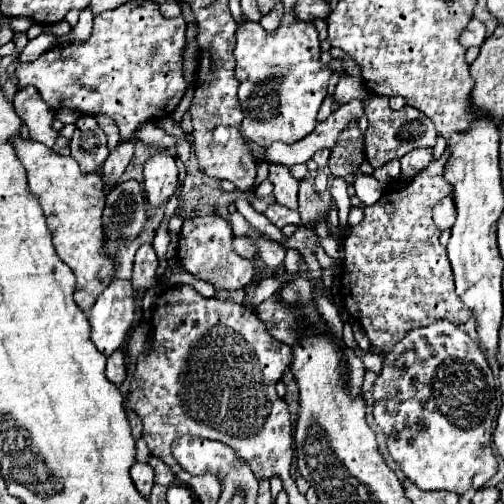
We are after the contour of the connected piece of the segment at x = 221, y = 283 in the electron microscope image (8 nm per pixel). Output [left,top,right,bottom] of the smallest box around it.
[179,216,253,290]

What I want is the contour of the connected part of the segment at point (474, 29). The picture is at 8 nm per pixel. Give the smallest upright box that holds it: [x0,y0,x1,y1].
[459,18,485,48]

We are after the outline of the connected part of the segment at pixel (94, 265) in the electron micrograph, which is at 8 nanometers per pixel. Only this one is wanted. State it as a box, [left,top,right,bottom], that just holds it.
[11,136,115,310]

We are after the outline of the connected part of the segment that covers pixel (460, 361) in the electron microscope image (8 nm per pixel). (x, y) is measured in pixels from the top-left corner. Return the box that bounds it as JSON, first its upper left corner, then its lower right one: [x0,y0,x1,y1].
[373,320,497,494]

